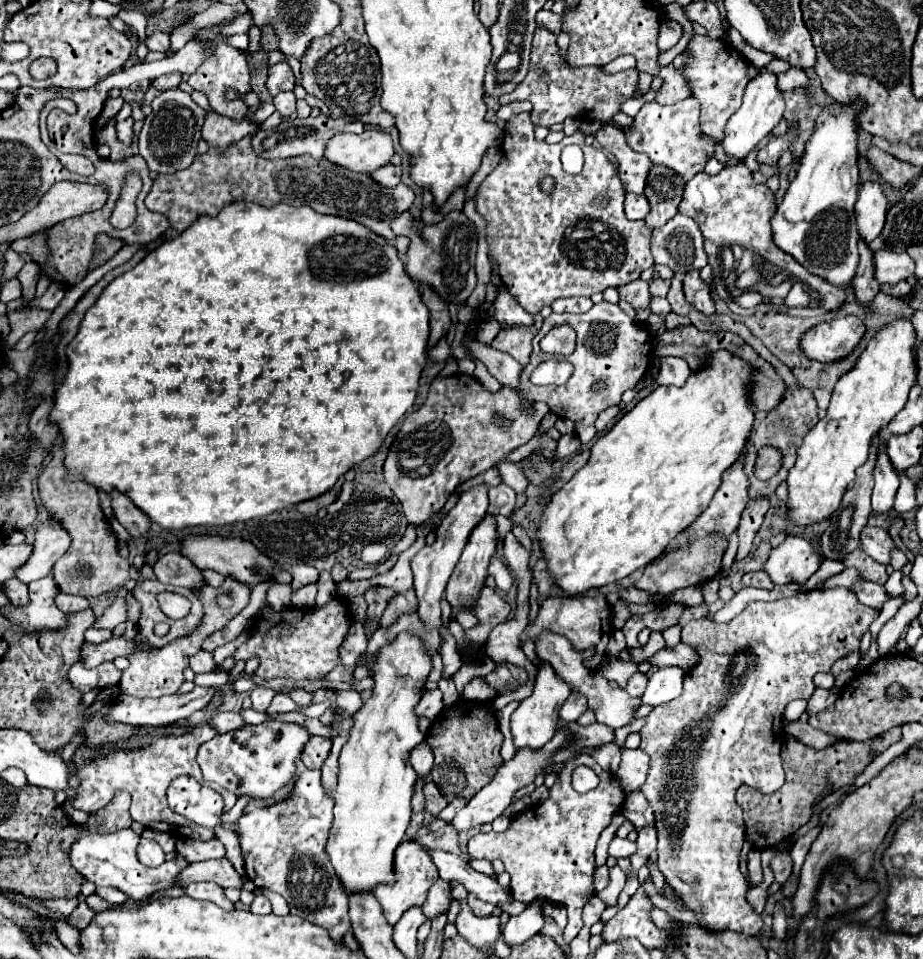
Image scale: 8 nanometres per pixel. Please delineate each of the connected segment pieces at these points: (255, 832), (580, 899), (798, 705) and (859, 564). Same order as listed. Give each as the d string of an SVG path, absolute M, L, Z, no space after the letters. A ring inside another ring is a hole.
M307 769L299 775L293 795L277 805L255 809L237 821L237 837L245 859L245 873L259 889L269 889L285 897L291 915L299 915L319 927L325 927L335 941L341 941L349 929L347 901L339 879L323 853L333 821L333 799L323 793L321 771Z
M583 753L565 763L565 767L557 773L557 781L551 787L549 797L541 805L528 811L525 809L515 819L511 819L511 825L501 833L489 831L471 837L469 857L489 861L501 859L505 863L505 871L511 875L509 887L513 899L531 903L533 899L541 897L563 905L569 917L569 923L563 931L563 939L565 943L571 943L571 939L575 939L583 927L583 907L595 895L595 843L601 831L609 825L611 817L621 811L623 801L625 793L619 781L611 773L603 771L591 755ZM577 765L591 767L601 779L601 783L585 795L577 793L571 787L571 771Z
M804 700L791 701L785 708L783 718L785 722L795 721L804 712Z
M855 549L851 555L841 559L841 563L845 567L859 569L863 579L869 579L869 581L875 581L875 583L887 583L887 579L889 579L889 575L885 571L885 565L875 563L875 559L871 559L869 555L863 555L859 549Z

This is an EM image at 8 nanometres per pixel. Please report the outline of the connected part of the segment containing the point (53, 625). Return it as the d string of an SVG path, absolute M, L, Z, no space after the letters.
M43 577L29 583L31 603L25 607L1 607L3 615L13 623L21 625L25 631L35 629L59 629L65 625L65 613L55 605L55 595L59 587L55 579Z

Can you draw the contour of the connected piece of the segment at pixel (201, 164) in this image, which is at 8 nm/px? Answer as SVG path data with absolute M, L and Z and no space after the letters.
M247 135L243 141L231 143L223 151L219 151L217 147L209 147L207 153L195 155L191 167L171 175L159 175L147 195L145 205L151 211L167 215L167 219L171 221L171 229L177 233L185 231L197 217L213 217L223 207L235 201L257 203L263 207L273 207L277 203L295 207L309 205L317 213L353 219L369 227L373 233L385 237L387 241L393 241L395 233L391 229L391 223L415 201L413 189L405 183L389 189L377 183L369 173L355 173L327 159L311 159L309 155L289 159L259 157L251 147L251 139L253 135Z

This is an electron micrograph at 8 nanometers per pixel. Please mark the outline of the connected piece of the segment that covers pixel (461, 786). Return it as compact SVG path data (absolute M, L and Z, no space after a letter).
M455 705L447 709L443 719L439 715L433 721L427 733L427 743L433 747L435 753L431 777L437 783L437 787L441 787L441 793L447 797L447 801L471 799L471 795L475 795L483 785L489 783L499 763L503 763L503 757L499 753L503 733L499 731L493 711L487 707Z

